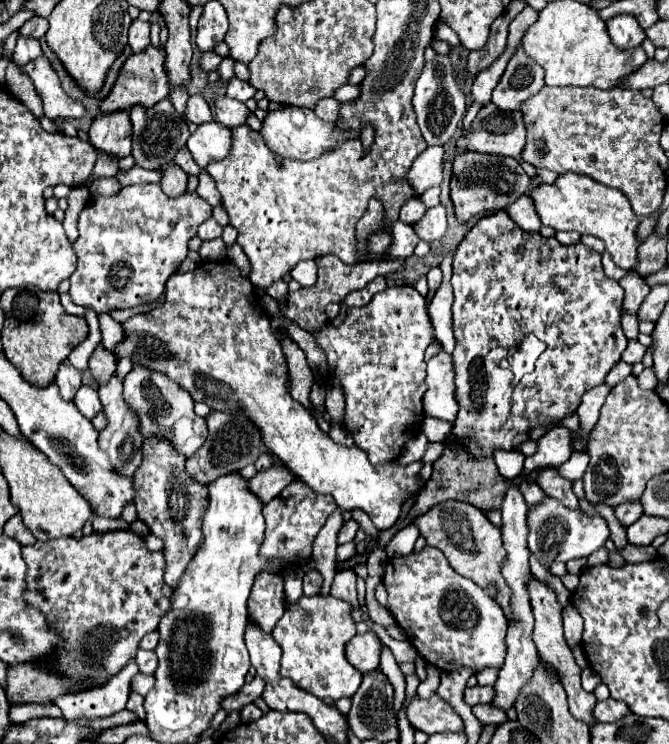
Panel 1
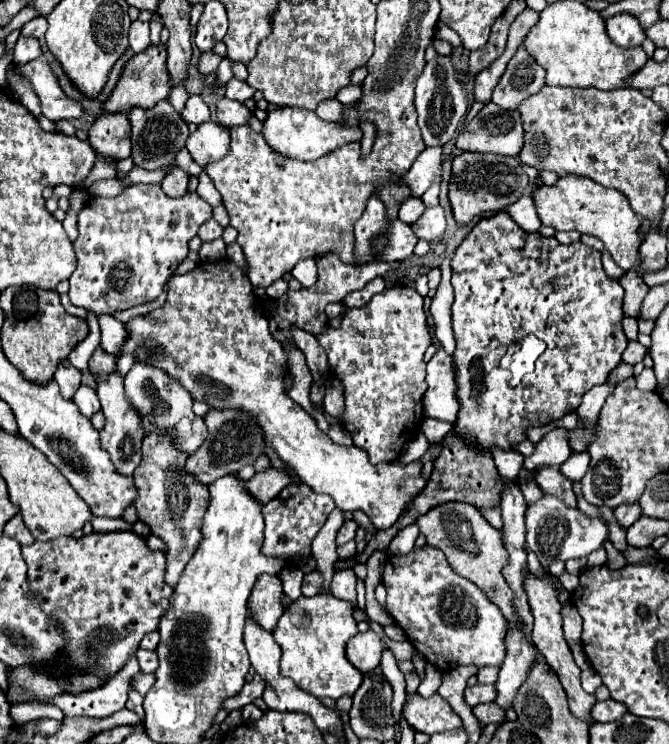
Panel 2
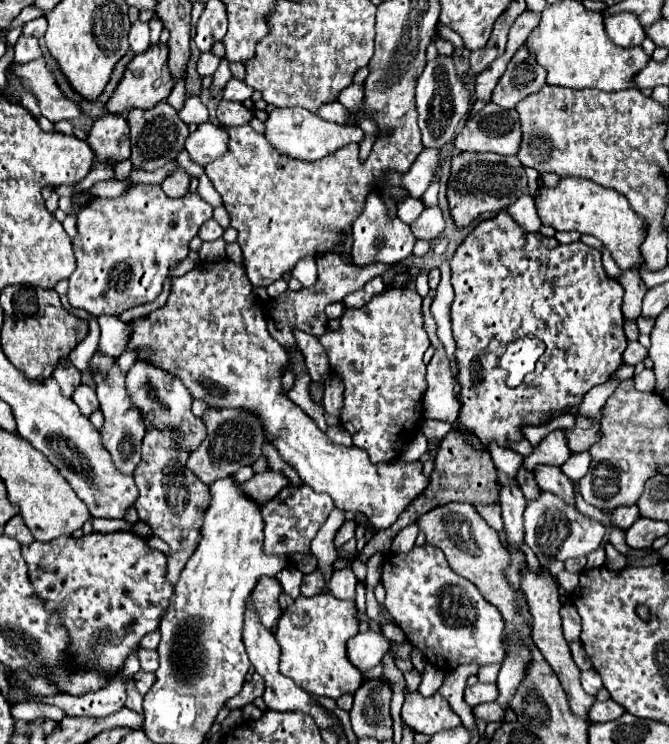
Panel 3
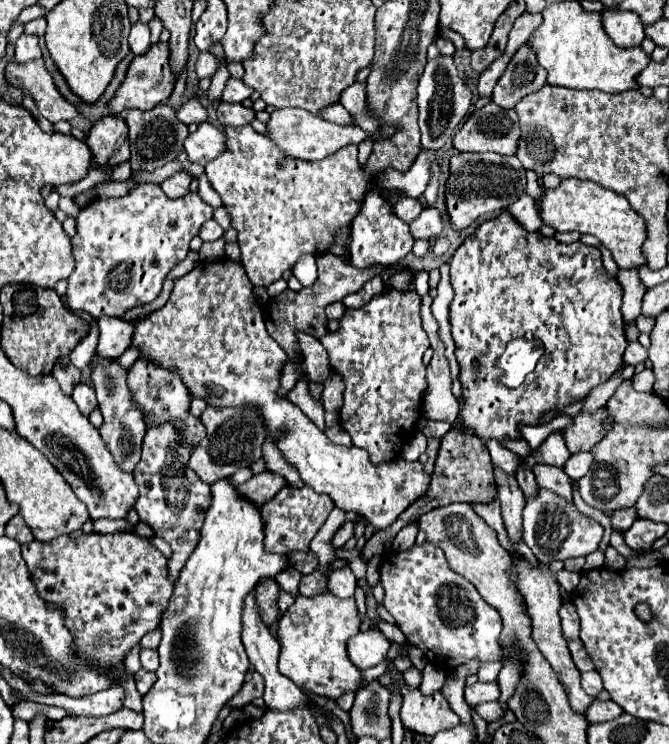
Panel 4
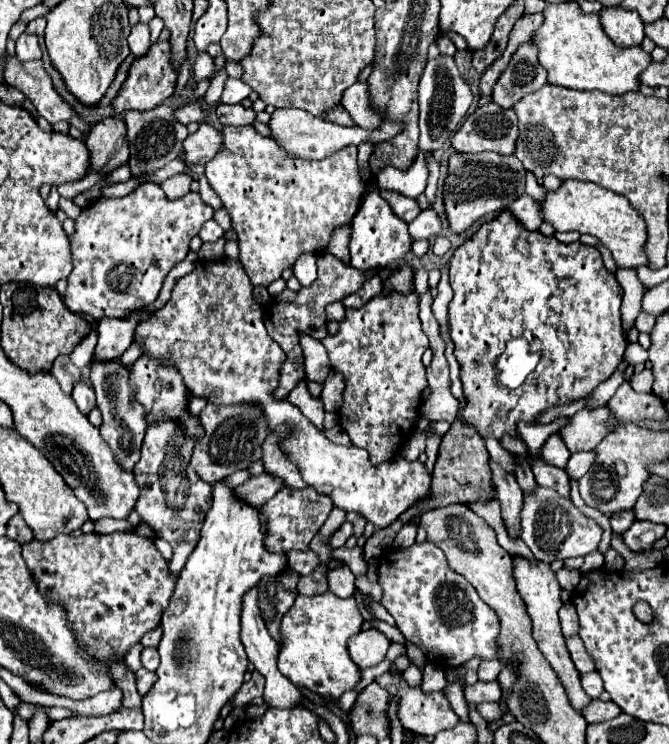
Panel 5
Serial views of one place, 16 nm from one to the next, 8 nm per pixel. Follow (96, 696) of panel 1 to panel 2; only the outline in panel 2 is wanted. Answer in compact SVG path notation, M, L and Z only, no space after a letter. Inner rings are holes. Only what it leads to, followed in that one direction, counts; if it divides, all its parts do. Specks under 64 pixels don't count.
M136 656L128 658L128 664L112 676L106 684L106 688L84 692L82 696L72 696L72 694L58 694L54 698L48 698L48 704L54 704L64 710L68 718L78 718L78 716L88 716L88 718L98 718L98 716L108 716L124 708L126 698L128 698L128 680L140 670Z

